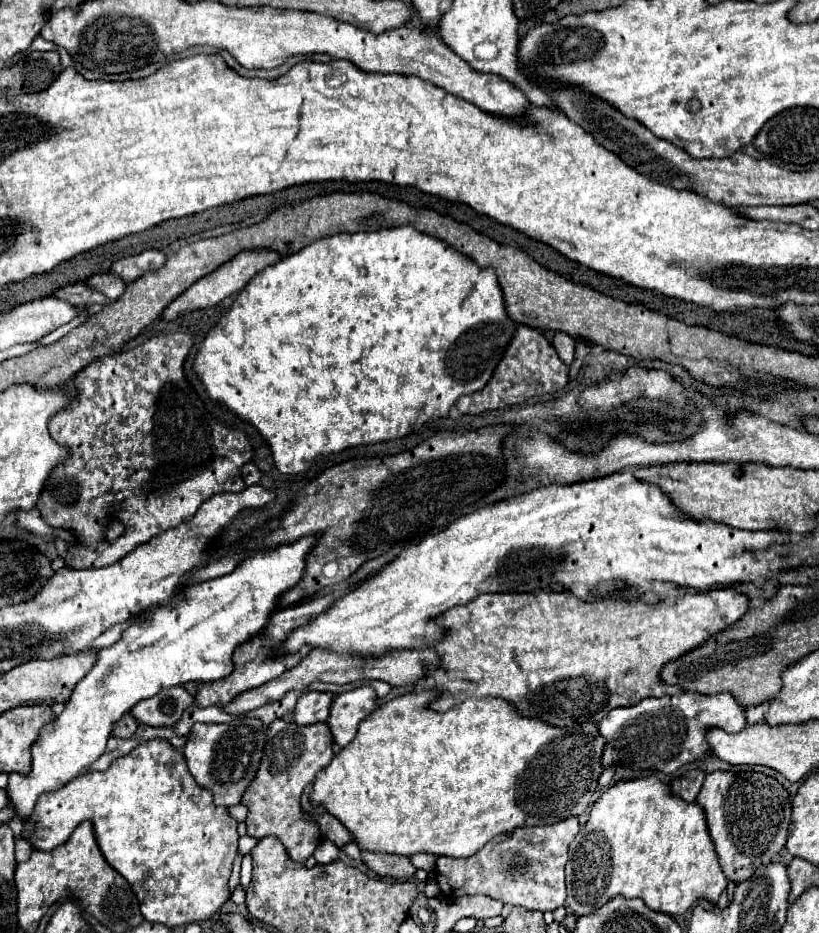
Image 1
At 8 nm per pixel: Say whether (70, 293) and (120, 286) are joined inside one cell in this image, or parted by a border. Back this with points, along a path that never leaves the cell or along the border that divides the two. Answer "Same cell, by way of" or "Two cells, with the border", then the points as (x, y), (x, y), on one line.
Two cells, with the border (84, 282), (86, 286), (92, 287), (92, 290), (97, 290), (100, 291), (100, 294), (105, 294), (109, 298), (110, 302)

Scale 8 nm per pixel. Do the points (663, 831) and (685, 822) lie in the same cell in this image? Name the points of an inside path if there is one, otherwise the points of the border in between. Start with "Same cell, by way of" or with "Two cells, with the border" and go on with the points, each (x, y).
Same cell, by way of (686, 816)

